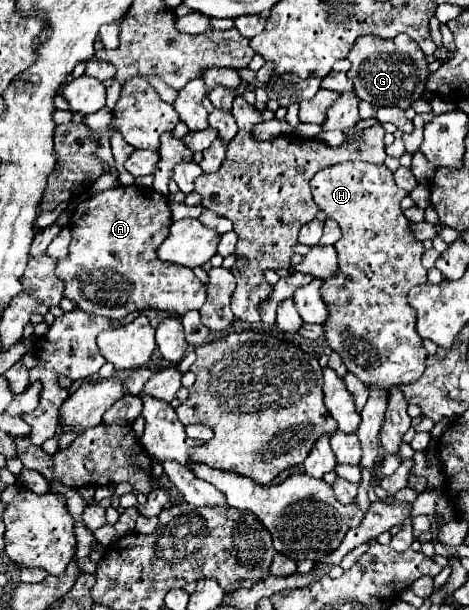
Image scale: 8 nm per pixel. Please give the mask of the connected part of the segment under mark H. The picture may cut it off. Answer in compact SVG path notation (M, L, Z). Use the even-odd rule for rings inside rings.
M345 162L333 168L321 170L311 180L311 194L315 204L327 218L335 220L343 236L335 242L335 250L339 256L339 266L335 276L323 280L321 284L321 298L329 308L329 318L325 320L325 336L329 338L329 348L335 350L347 370L355 374L367 386L375 384L389 390L395 382L417 380L425 370L427 352L421 344L419 334L415 332L415 310L407 304L407 292L413 286L427 282L427 270L421 266L423 244L417 242L409 230L409 222L401 210L401 200L407 196L407 190L401 190L393 182L393 174L387 166L377 166L369 162ZM347 336L355 338L357 354L353 356L347 348Z

